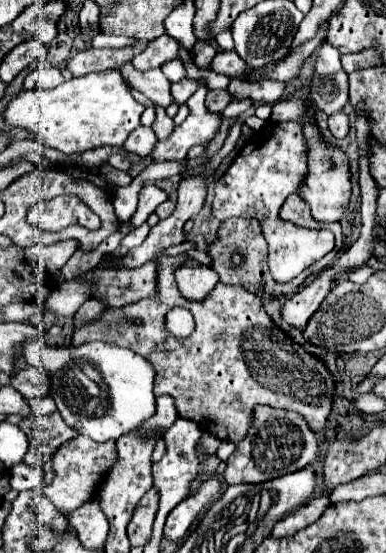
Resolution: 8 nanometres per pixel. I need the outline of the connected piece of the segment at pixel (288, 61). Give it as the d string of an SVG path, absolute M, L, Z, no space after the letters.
M327 24L321 26L317 38L313 38L313 40L301 44L289 58L285 58L285 60L269 74L269 78L271 78L271 80L279 80L279 82L291 82L291 80L299 78L305 60L311 56L311 52L313 52L313 50L321 44L321 40L325 38L325 30L327 30Z

